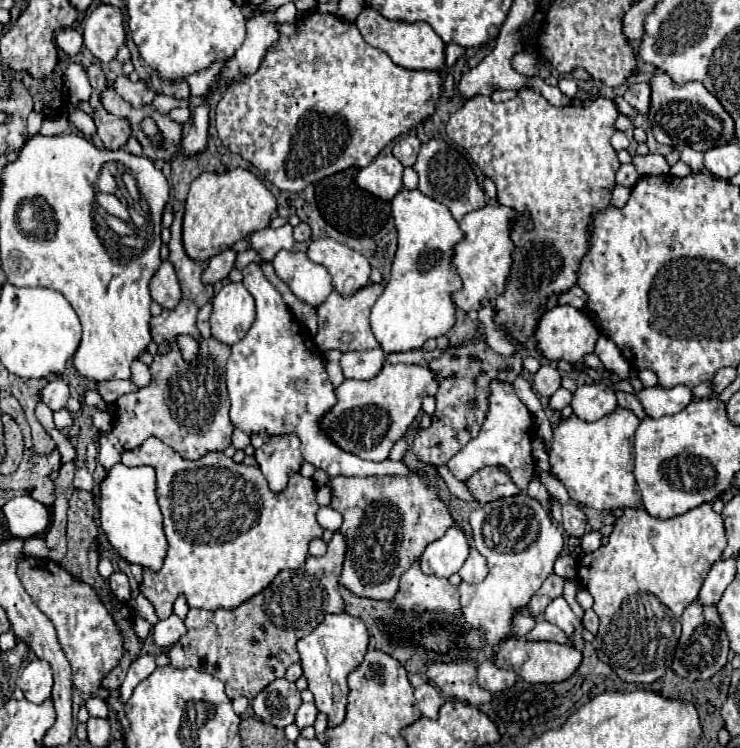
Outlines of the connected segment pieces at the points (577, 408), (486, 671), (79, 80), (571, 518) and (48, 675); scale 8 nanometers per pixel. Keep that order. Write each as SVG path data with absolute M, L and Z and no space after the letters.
M606 382L584 384L574 392L572 398L574 414L584 422L596 422L606 414L612 414L618 408L616 394Z
M490 660L478 666L478 686L488 692L502 692L506 688L512 688L514 682L516 682L516 674L512 670L496 668Z
M70 64L64 72L64 84L68 88L70 102L88 100L90 98L90 82L86 76L86 70L80 64Z
M570 501L562 506L562 526L570 536L582 536L586 528L586 516L582 508Z
M32 660L20 674L18 686L22 688L26 700L34 704L42 704L50 700L52 686L54 686L54 674L46 660Z

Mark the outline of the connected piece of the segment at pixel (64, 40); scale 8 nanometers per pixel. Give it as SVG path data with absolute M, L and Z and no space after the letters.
M64 28L56 34L56 46L62 48L68 56L74 56L82 48L82 34L78 34L74 28Z

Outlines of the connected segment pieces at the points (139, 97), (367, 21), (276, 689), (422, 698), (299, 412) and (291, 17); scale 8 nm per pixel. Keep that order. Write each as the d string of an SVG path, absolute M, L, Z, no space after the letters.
M122 74L114 80L114 90L132 106L144 106L156 98L156 92L150 88L150 84L146 84L142 80L132 82L126 74Z
M366 6L356 18L356 26L370 46L386 52L392 58L392 62L402 68L430 70L430 72L440 72L444 68L444 42L438 38L438 34L426 22L408 24L408 22L386 20L376 10Z
M280 678L268 684L262 692L258 692L258 696L252 700L252 710L266 724L286 728L288 724L294 724L296 710L300 708L300 704L302 698L296 684L288 682L286 678Z
M424 682L422 686L418 686L414 690L414 696L416 696L416 702L418 702L418 708L420 708L422 716L426 716L430 720L436 720L438 710L444 704L444 696L440 694L440 690L436 686L432 686L430 682Z
M248 264L242 274L244 286L256 300L256 320L248 334L232 346L232 354L226 364L226 388L230 396L230 420L234 428L248 436L296 434L302 442L304 460L316 468L322 468L328 476L408 474L410 466L404 460L368 462L342 450L330 440L330 436L322 430L320 420L338 402L338 398L336 386L330 382L324 368L322 352L294 322L290 308L258 264Z
M292 2L280 6L276 12L256 14L254 18L250 18L246 22L246 28L248 28L246 40L244 40L242 48L236 50L234 58L224 64L222 78L214 86L214 90L224 84L230 84L232 80L238 80L244 74L256 72L268 46L272 46L272 42L276 42L276 38L278 38L276 22L296 22L296 20L298 20L298 10Z

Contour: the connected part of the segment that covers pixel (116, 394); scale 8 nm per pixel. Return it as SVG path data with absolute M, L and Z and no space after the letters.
M128 380L128 382L100 382L96 386L98 386L98 392L106 404L116 404L120 396L138 390L138 386L132 380Z

